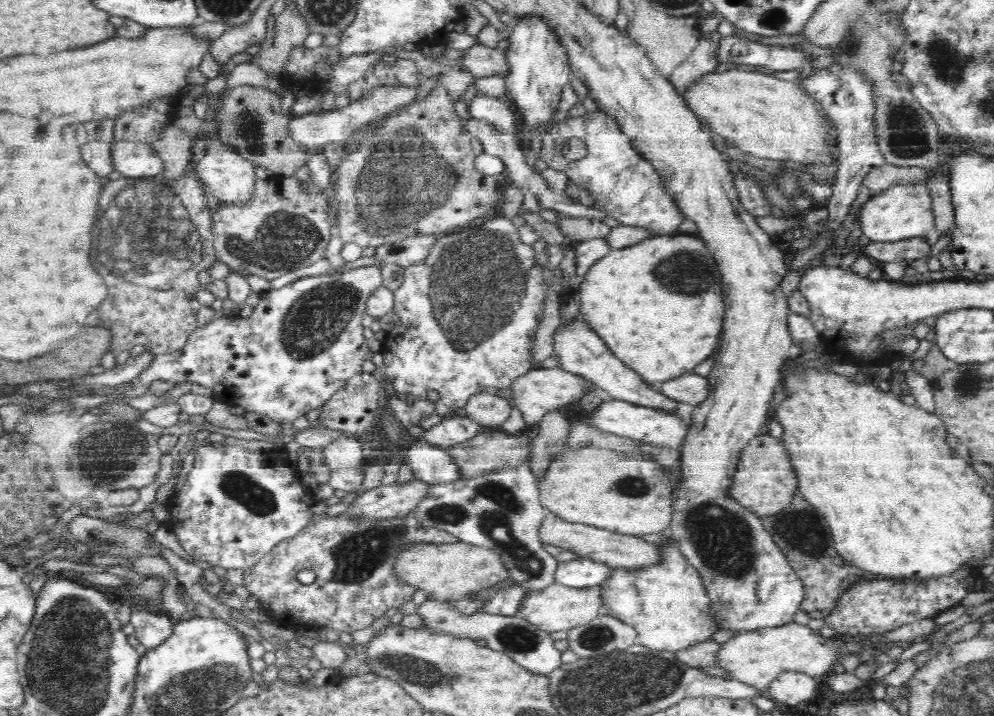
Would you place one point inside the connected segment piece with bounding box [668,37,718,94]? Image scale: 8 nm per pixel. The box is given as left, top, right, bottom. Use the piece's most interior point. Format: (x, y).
(686, 75)

